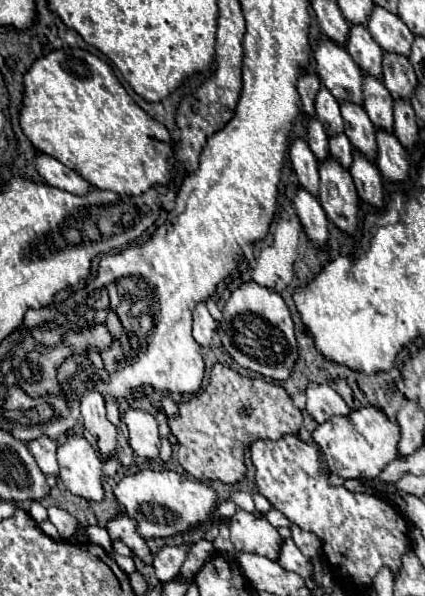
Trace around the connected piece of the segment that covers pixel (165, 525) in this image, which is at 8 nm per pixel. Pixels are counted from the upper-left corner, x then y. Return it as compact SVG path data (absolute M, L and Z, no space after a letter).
M144 470L132 476L124 476L118 482L114 494L118 504L122 504L126 512L138 522L138 532L144 538L168 538L202 526L204 522L214 520L214 506L218 502L218 492L212 486L170 470Z

